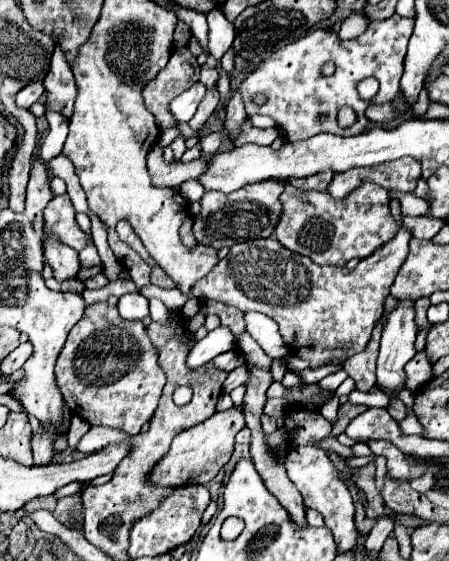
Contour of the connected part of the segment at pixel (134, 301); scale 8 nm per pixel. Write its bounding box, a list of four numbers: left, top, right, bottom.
[117,293,149,321]

